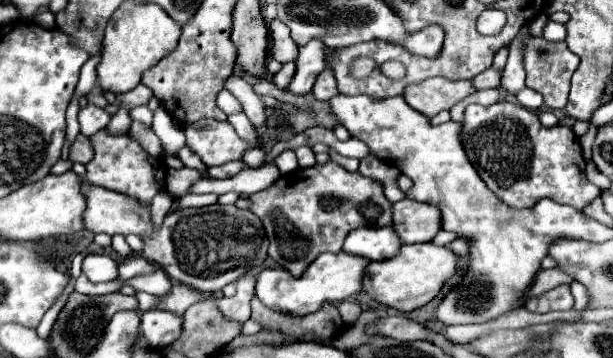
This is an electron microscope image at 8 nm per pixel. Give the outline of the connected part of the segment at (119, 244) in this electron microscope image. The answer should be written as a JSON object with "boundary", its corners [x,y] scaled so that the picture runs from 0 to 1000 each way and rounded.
{"boundary":[[[199,656],[183,659],[181,687],[199,721],[206,721],[215,709],[214,693],[206,676],[204,662]]]}

